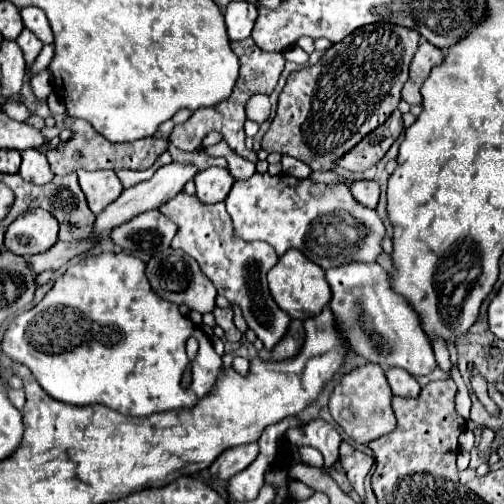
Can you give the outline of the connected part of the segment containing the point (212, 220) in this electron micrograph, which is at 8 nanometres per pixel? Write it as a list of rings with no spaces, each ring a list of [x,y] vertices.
[[[181,193],[173,197],[171,203],[163,205],[161,213],[167,215],[179,227],[171,247],[185,251],[199,263],[201,271],[213,281],[217,293],[241,307],[247,325],[257,333],[265,347],[271,349],[285,335],[287,325],[291,321],[291,317],[275,305],[267,289],[267,271],[279,259],[273,247],[261,241],[247,243],[243,239],[237,239],[233,235],[229,213],[225,211],[225,203],[205,205],[197,197]]]

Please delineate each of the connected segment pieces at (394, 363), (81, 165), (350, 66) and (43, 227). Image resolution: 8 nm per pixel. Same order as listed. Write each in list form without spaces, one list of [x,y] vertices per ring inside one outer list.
[[[347,263],[325,271],[333,299],[331,309],[337,317],[341,337],[351,349],[383,369],[401,367],[413,377],[429,375],[435,367],[435,355],[427,335],[421,329],[417,313],[389,285],[389,273],[377,263]]]
[[[73,117],[65,119],[65,127],[73,131],[71,139],[45,153],[47,161],[51,165],[51,171],[55,175],[69,175],[79,169],[85,169],[85,171],[95,171],[95,169],[145,171],[159,159],[161,153],[167,151],[169,144],[161,137],[147,137],[139,139],[137,143],[109,143],[101,135],[97,135],[97,131],[89,123],[85,123],[83,119],[73,119]]]
[[[373,23],[361,29],[355,29],[341,43],[331,45],[319,63],[301,67],[287,77],[287,83],[279,95],[277,117],[271,123],[271,129],[263,137],[263,149],[281,155],[291,155],[307,163],[313,171],[331,171],[335,161],[345,155],[353,145],[357,145],[367,133],[377,129],[385,119],[397,109],[401,99],[401,87],[407,81],[407,67],[413,53],[417,51],[419,33],[407,27],[393,23]]]
[[[33,209],[19,215],[5,233],[5,247],[15,255],[31,257],[45,253],[57,241],[59,223],[49,211]]]

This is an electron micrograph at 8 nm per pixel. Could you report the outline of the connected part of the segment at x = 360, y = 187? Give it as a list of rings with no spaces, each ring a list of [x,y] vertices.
[[[353,181],[349,189],[361,205],[375,209],[377,199],[379,199],[379,185],[375,181]]]

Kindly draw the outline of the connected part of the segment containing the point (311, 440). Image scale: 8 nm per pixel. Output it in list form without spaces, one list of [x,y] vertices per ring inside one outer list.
[[[309,421],[303,427],[291,429],[287,433],[289,443],[293,445],[309,445],[315,447],[317,451],[321,451],[325,463],[323,469],[329,471],[329,467],[333,467],[339,461],[339,445],[341,445],[341,435],[325,421]]]

